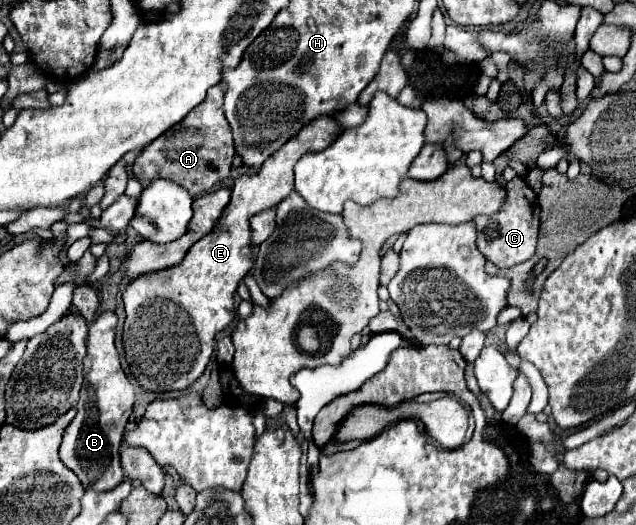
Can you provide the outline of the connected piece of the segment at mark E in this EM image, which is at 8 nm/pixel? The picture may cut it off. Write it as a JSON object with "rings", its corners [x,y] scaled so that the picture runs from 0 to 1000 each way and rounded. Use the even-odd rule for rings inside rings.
{"rings":[[[502,223],[483,242],[476,242],[461,265],[454,265],[439,288],[432,288],[404,330],[385,330],[369,341],[363,383],[347,406],[347,421],[335,432],[332,444],[316,451],[291,486],[291,493],[275,505],[244,520],[231,520],[206,535],[193,554],[193,581],[197,581],[197,619],[193,619],[193,665],[197,684],[209,718],[215,722],[219,737],[241,749],[263,749],[263,745],[285,745],[307,730],[338,665],[338,638],[351,630],[369,604],[369,550],[376,535],[392,520],[398,509],[395,497],[395,455],[392,455],[392,417],[417,398],[432,394],[442,379],[448,379],[461,364],[461,318],[464,310],[486,288],[508,288],[514,276],[524,272],[527,257],[533,253],[536,238],[520,230],[517,223]]]}

